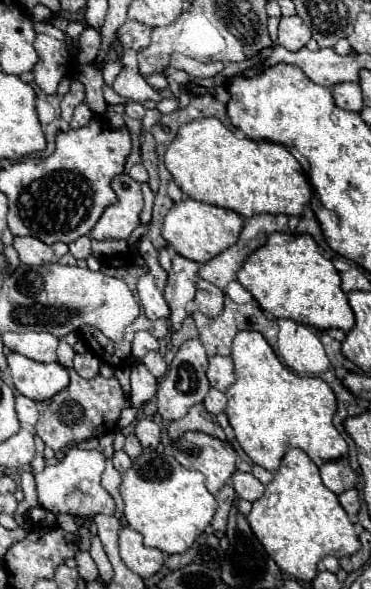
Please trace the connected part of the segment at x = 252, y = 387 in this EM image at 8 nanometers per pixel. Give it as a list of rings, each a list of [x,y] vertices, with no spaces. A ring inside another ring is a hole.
[[[239,331],[235,335],[231,359],[235,363],[237,381],[227,389],[229,403],[227,403],[225,413],[229,417],[229,423],[235,431],[235,437],[239,441],[241,449],[249,455],[249,459],[253,463],[257,463],[257,465],[265,467],[267,471],[275,473],[281,457],[291,447],[297,447],[297,449],[305,451],[317,467],[321,467],[327,461],[347,457],[347,443],[331,423],[333,413],[335,413],[335,395],[323,379],[319,379],[319,377],[299,377],[293,371],[289,371],[285,365],[281,365],[279,357],[271,349],[271,345],[257,331]]]

